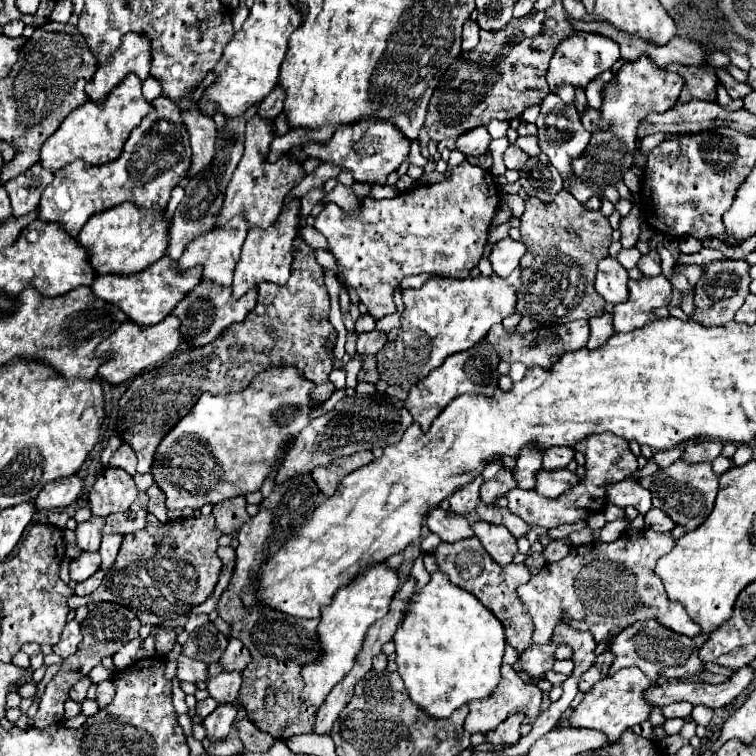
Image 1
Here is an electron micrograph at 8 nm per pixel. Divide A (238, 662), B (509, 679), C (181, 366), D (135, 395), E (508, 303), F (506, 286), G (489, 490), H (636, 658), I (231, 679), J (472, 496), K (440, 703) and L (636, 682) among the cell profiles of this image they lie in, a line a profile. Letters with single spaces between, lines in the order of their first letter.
A
B
C D
E F
G
H
I
J
K
L

